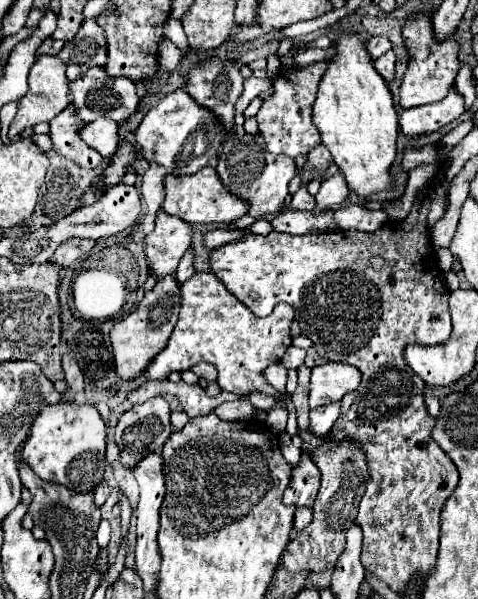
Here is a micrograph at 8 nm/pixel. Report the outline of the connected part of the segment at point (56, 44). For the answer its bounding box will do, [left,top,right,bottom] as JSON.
[37,38,63,56]

